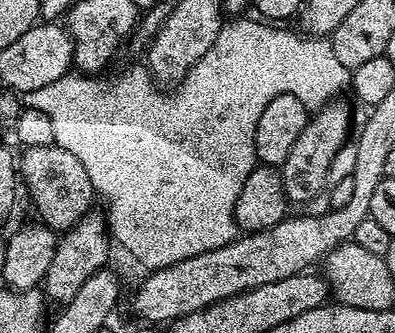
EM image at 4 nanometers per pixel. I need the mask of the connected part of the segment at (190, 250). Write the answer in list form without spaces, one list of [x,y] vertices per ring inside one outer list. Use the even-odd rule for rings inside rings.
[[[239,16],[224,24],[217,40],[213,40],[213,48],[209,48],[209,52],[205,52],[205,56],[197,60],[197,64],[193,64],[189,73],[170,92],[160,89],[146,65],[139,64],[139,66],[129,67],[124,74],[117,75],[112,82],[102,82],[102,77],[99,76],[80,76],[78,73],[68,72],[65,76],[61,76],[61,80],[53,80],[53,84],[45,84],[45,88],[37,88],[33,92],[22,95],[21,102],[24,107],[45,112],[49,116],[53,123],[54,145],[65,148],[65,152],[77,156],[77,160],[85,168],[98,201],[100,203],[103,201],[104,208],[102,209],[105,211],[107,228],[112,239],[118,245],[120,242],[124,252],[132,254],[141,265],[147,266],[146,268],[172,266],[181,260],[201,256],[201,252],[213,252],[213,248],[221,248],[235,241],[237,237],[235,225],[237,196],[241,196],[241,187],[245,185],[245,180],[249,180],[249,172],[253,172],[256,168],[257,159],[253,136],[257,132],[257,120],[261,120],[261,112],[265,112],[265,104],[269,104],[269,100],[277,100],[277,96],[286,94],[297,96],[297,100],[301,100],[301,104],[305,104],[308,111],[314,112],[327,103],[336,101],[342,95],[339,93],[348,89],[351,71],[345,68],[345,64],[341,64],[341,60],[337,60],[330,37],[294,34],[291,30],[283,30],[287,28],[282,25],[268,24],[255,16],[247,17]]]

